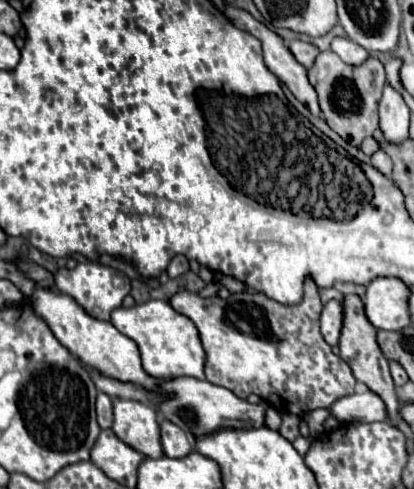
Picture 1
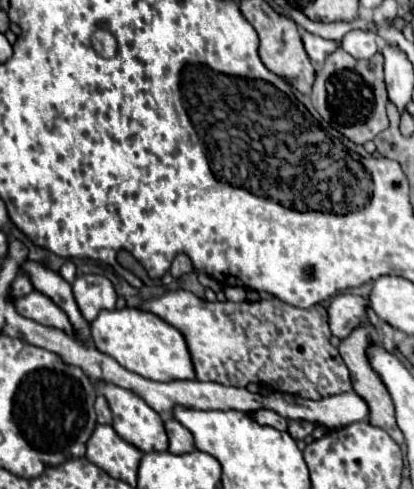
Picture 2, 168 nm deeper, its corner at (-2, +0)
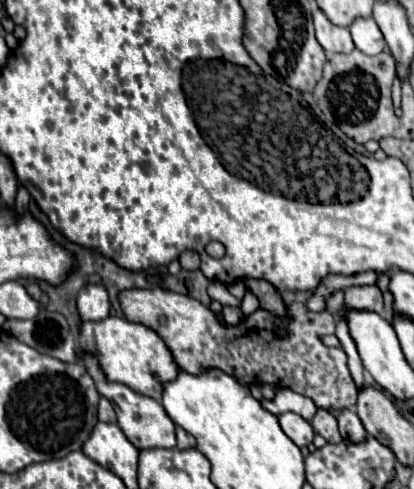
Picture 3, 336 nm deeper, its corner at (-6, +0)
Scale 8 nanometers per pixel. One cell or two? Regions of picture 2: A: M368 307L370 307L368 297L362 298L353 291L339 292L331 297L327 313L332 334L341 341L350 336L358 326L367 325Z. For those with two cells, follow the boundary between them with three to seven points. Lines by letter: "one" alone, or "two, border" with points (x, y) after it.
A: one

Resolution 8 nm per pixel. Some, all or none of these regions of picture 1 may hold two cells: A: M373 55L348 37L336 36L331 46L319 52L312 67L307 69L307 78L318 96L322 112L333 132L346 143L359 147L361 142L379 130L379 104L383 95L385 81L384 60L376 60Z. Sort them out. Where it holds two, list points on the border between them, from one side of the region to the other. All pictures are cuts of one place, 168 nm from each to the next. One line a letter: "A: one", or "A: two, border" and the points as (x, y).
A: two, border (328, 49), (351, 65), (359, 65), (369, 56), (373, 55)

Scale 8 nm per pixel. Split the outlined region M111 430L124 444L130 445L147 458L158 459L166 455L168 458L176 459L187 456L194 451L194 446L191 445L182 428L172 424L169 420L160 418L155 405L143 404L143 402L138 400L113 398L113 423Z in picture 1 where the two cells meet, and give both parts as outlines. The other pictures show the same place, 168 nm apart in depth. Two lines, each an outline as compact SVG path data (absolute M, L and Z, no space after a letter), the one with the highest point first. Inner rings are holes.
M113 398L111 430L124 444L130 445L147 458L165 456L159 421L160 415L155 405L127 398Z
M160 418L159 425L162 449L168 458L182 458L194 451L194 446L191 445L182 428L163 418Z

